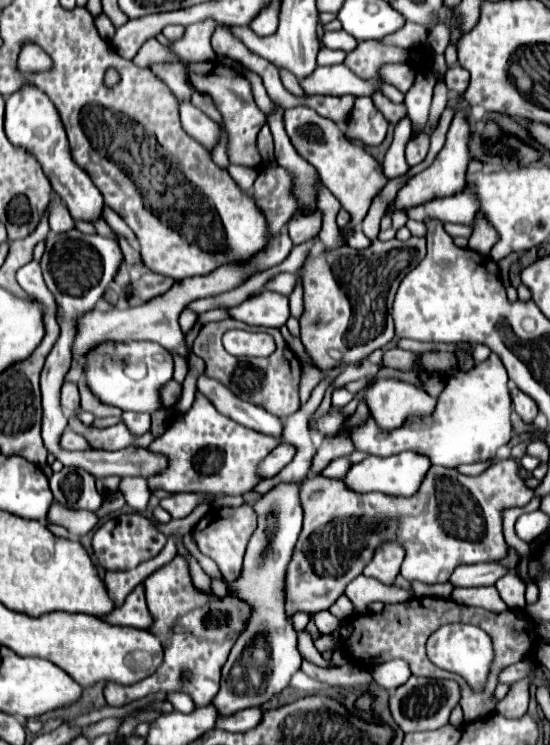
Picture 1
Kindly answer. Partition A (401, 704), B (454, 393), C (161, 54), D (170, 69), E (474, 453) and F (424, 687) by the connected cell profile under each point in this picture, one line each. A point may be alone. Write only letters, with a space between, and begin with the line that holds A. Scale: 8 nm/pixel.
A F
B E
C
D

